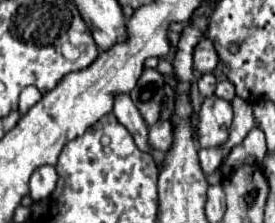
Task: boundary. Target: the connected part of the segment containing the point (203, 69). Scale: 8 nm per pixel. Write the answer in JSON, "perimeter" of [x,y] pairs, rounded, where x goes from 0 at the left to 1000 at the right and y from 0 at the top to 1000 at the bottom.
{"perimeter":[[[738,175],[716,202],[716,220],[709,220],[702,247],[709,247],[709,309],[724,327],[767,327],[782,309],[789,274],[796,274],[789,229],[782,229],[782,211],[775,211],[775,193],[760,175]]]}

